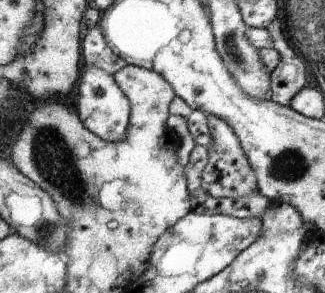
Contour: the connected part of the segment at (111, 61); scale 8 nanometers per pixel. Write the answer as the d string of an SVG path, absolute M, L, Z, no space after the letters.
M96 25L85 32L83 39L84 61L87 67L100 68L114 76L127 63L108 47L101 28Z

